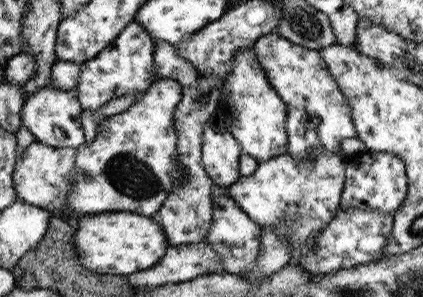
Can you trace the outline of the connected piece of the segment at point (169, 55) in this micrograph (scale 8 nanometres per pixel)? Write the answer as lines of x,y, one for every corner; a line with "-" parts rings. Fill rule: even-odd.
160,42
154,50
154,80
172,78
182,86
191,86
200,79
197,68
176,53
176,48
168,42

